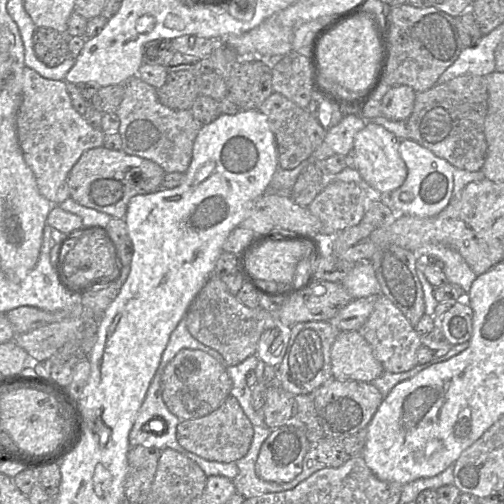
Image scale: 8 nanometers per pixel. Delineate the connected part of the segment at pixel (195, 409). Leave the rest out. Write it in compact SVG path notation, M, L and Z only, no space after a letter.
M180 350L168 362L161 377L161 394L169 411L181 421L201 418L218 409L232 389L226 366L204 351Z

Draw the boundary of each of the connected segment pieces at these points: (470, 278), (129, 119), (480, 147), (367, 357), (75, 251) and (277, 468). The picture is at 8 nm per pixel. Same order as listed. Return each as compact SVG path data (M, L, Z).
M439 243L423 245L417 250L411 251L417 252L417 259L418 256L434 256L441 260L443 263L443 272L446 275L448 282L459 285L467 294L469 294L472 283L477 277L477 275L472 271L472 269L469 267L469 265L459 252Z
M135 76L124 84L124 96L116 114L120 119L118 133L124 152L151 160L166 173L188 170L194 141L203 126L190 109L173 110L163 105L158 99L157 88Z
M460 75L426 91L416 92L413 112L406 120L408 139L428 148L455 168L481 170L487 154L484 133L487 109L486 77Z
M359 331L340 332L330 352L334 379L370 383L385 370Z
M90 230L75 241L72 246L68 244L62 250L63 278L65 283L73 289L81 289L90 283L110 277L119 270L114 248L101 230Z
M294 426L271 429L256 460L256 474L269 482L290 482L302 471L303 459L311 446L304 432Z

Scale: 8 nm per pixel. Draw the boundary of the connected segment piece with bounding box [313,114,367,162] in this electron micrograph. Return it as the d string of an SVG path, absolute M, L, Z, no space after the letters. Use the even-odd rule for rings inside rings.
M345 115L337 125L326 131L322 144L313 150L315 162L335 154L346 156L353 149L355 135L366 124L367 120L361 115Z

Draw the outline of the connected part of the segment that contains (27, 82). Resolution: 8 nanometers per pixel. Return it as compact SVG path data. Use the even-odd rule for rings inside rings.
M27 66L23 71L22 102L16 128L24 160L33 171L38 189L54 204L70 197L67 178L81 155L89 149L104 146L105 133L91 126L73 107L67 82L44 78Z

